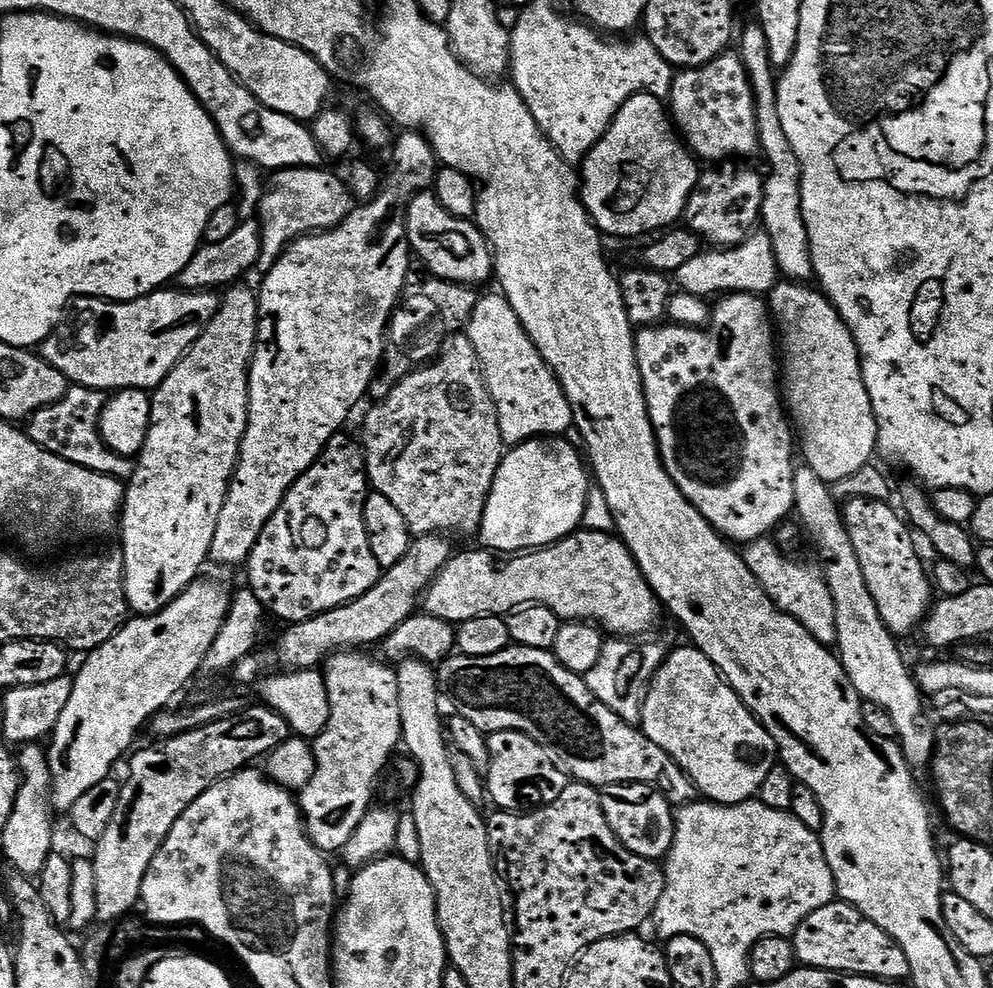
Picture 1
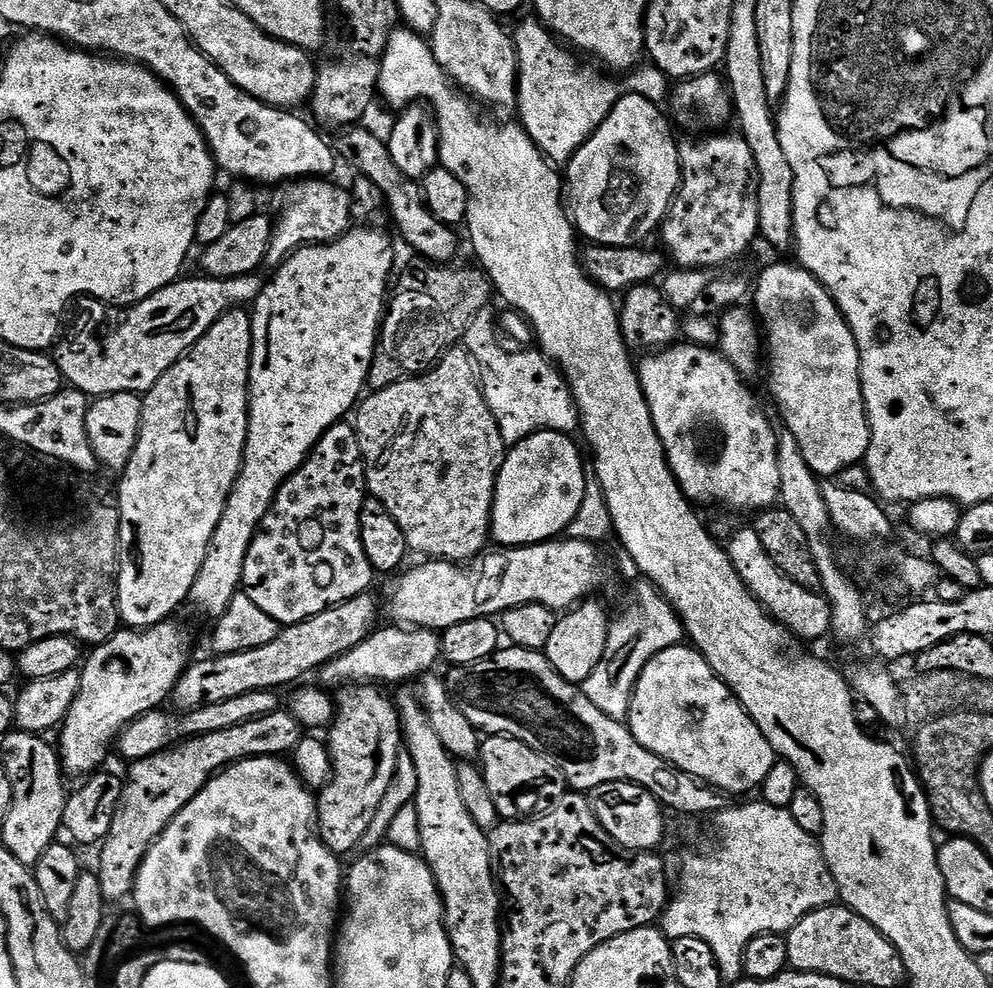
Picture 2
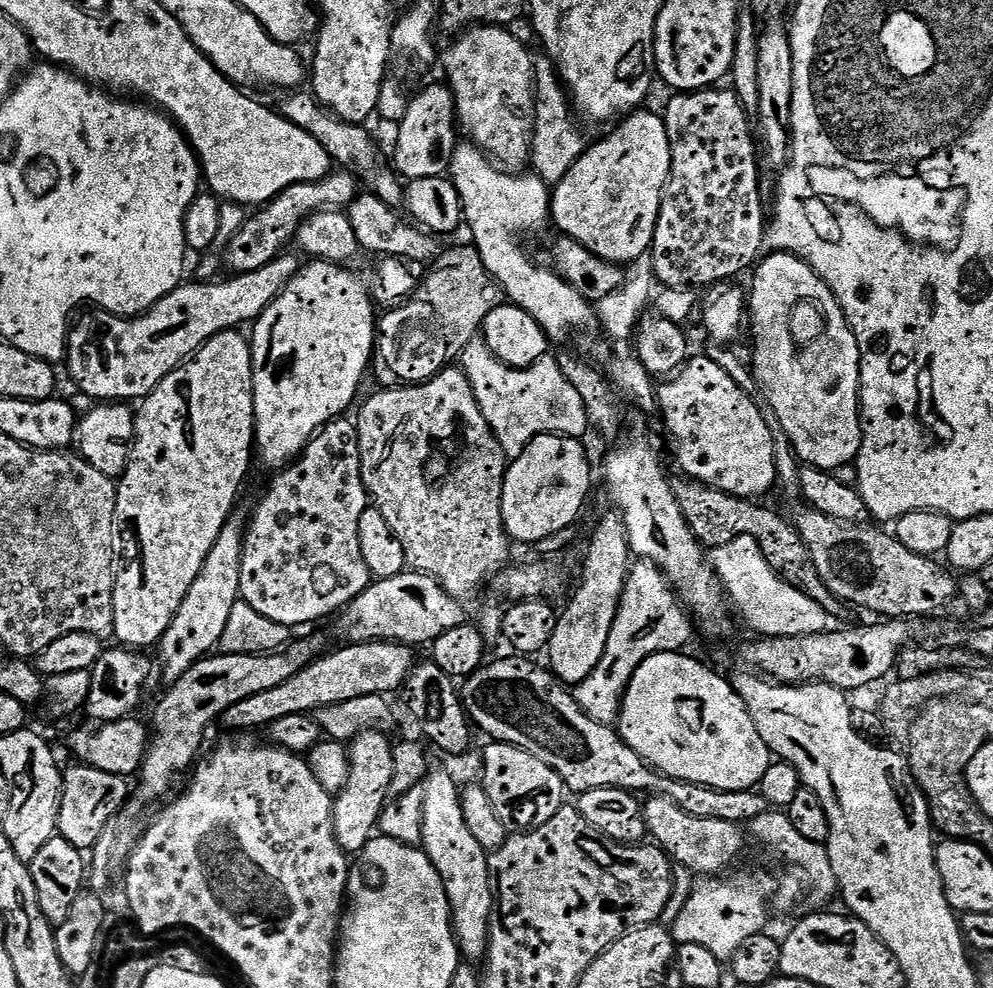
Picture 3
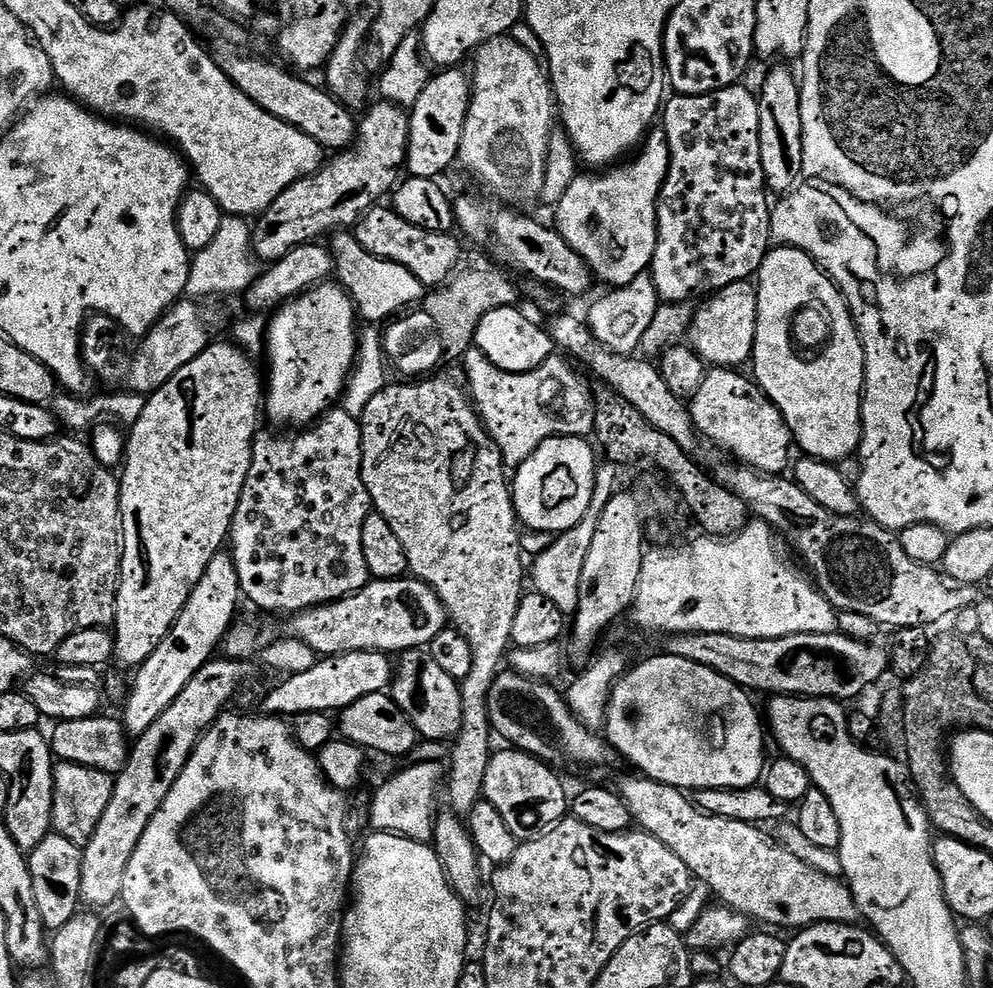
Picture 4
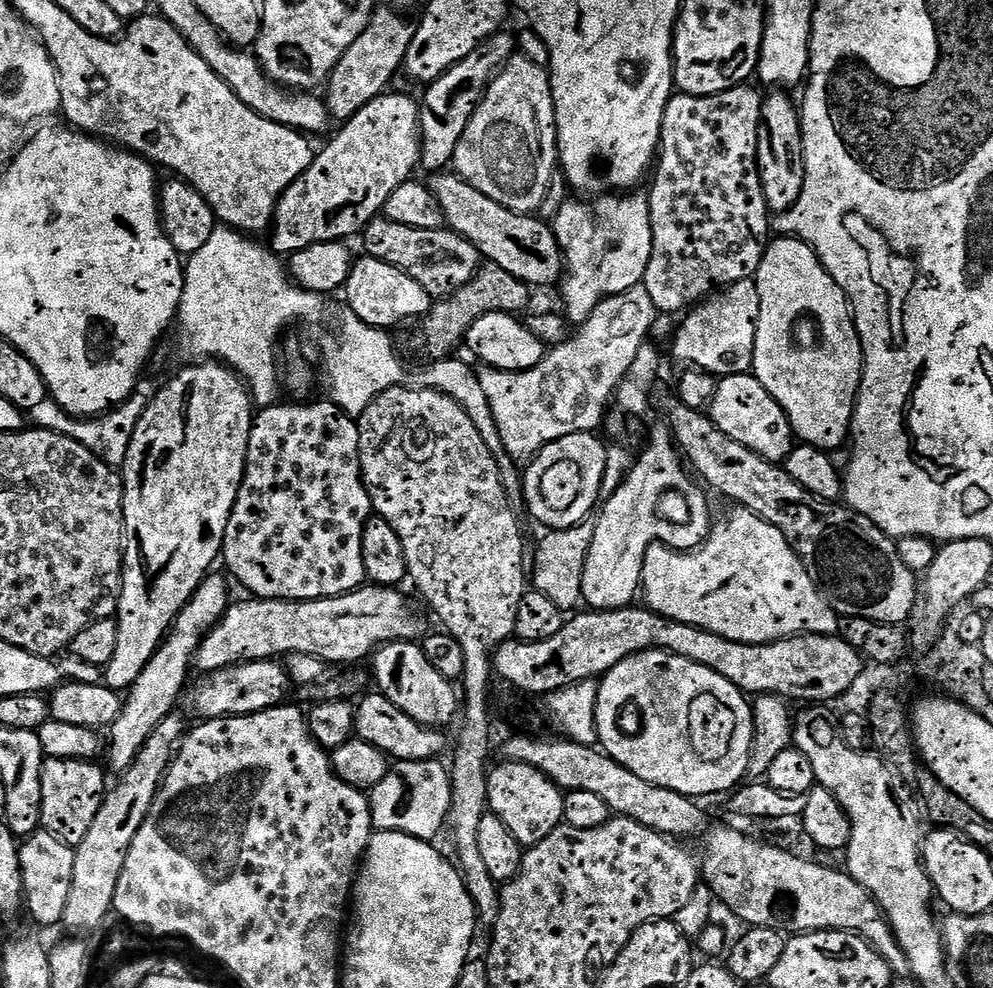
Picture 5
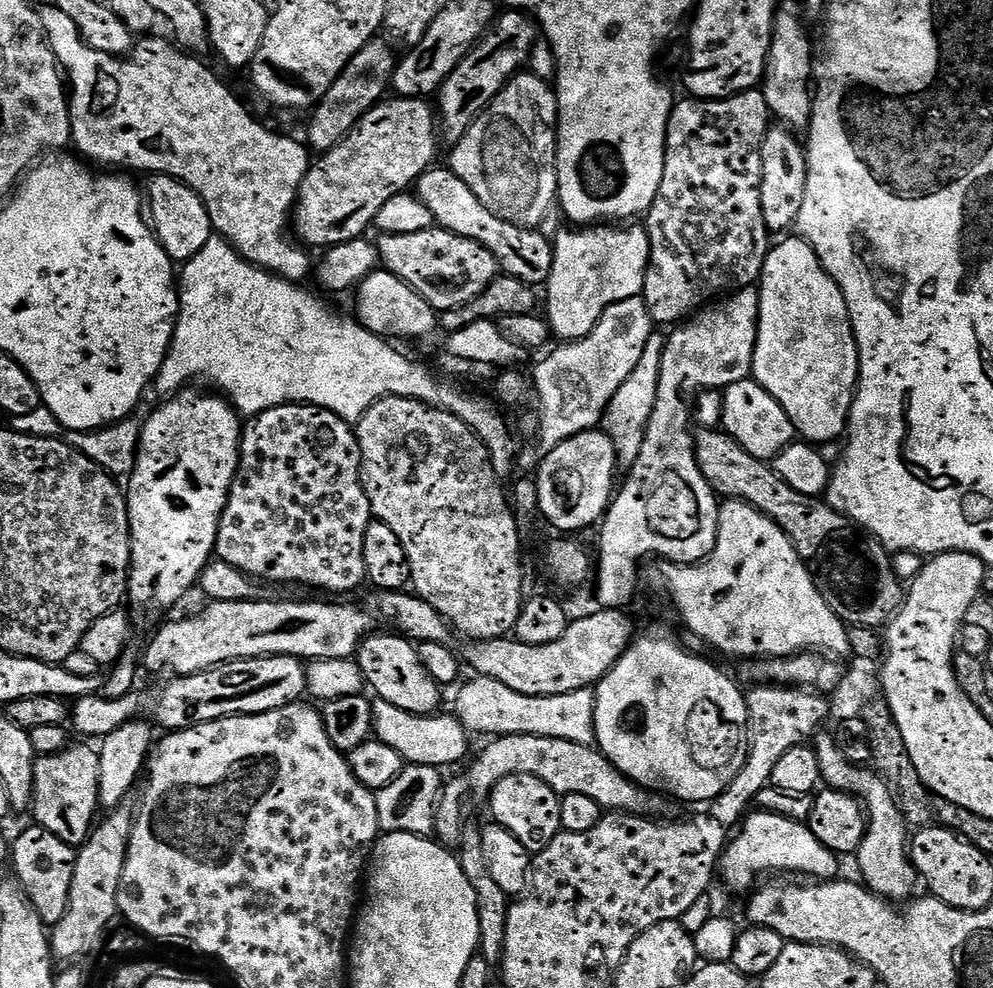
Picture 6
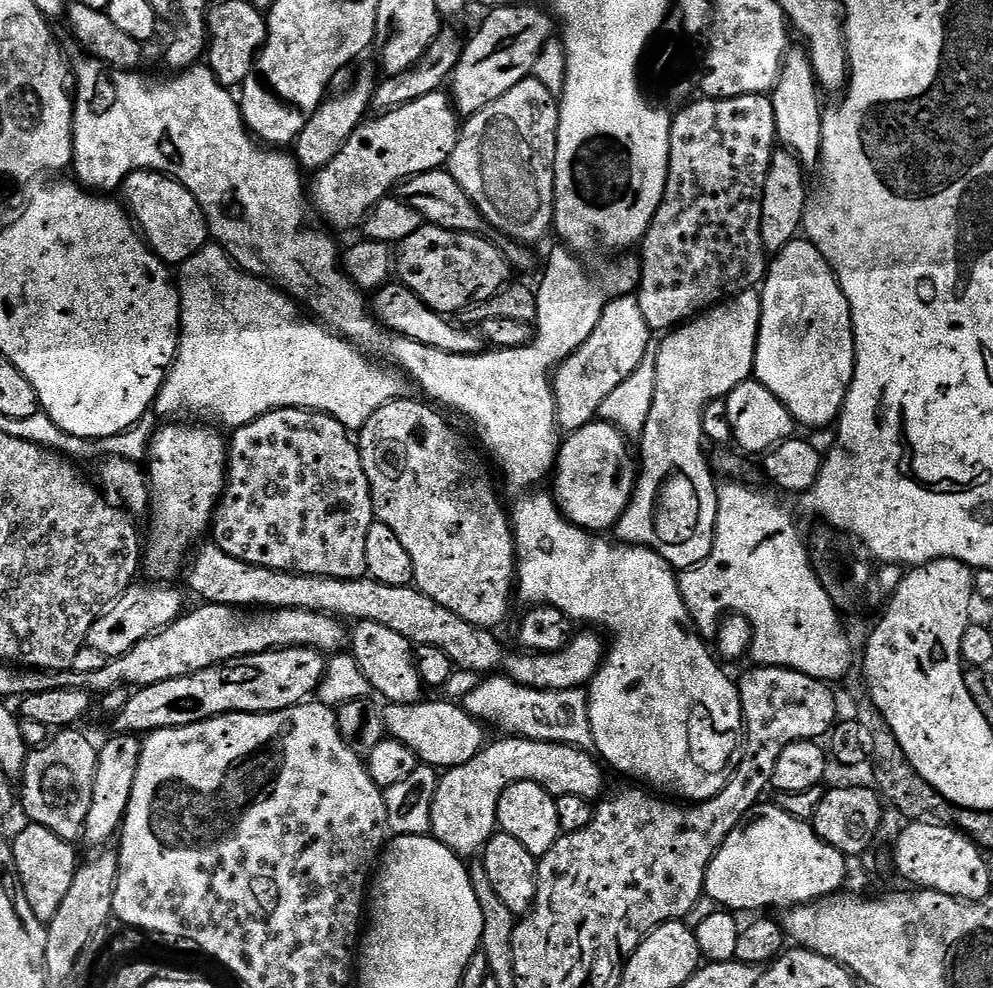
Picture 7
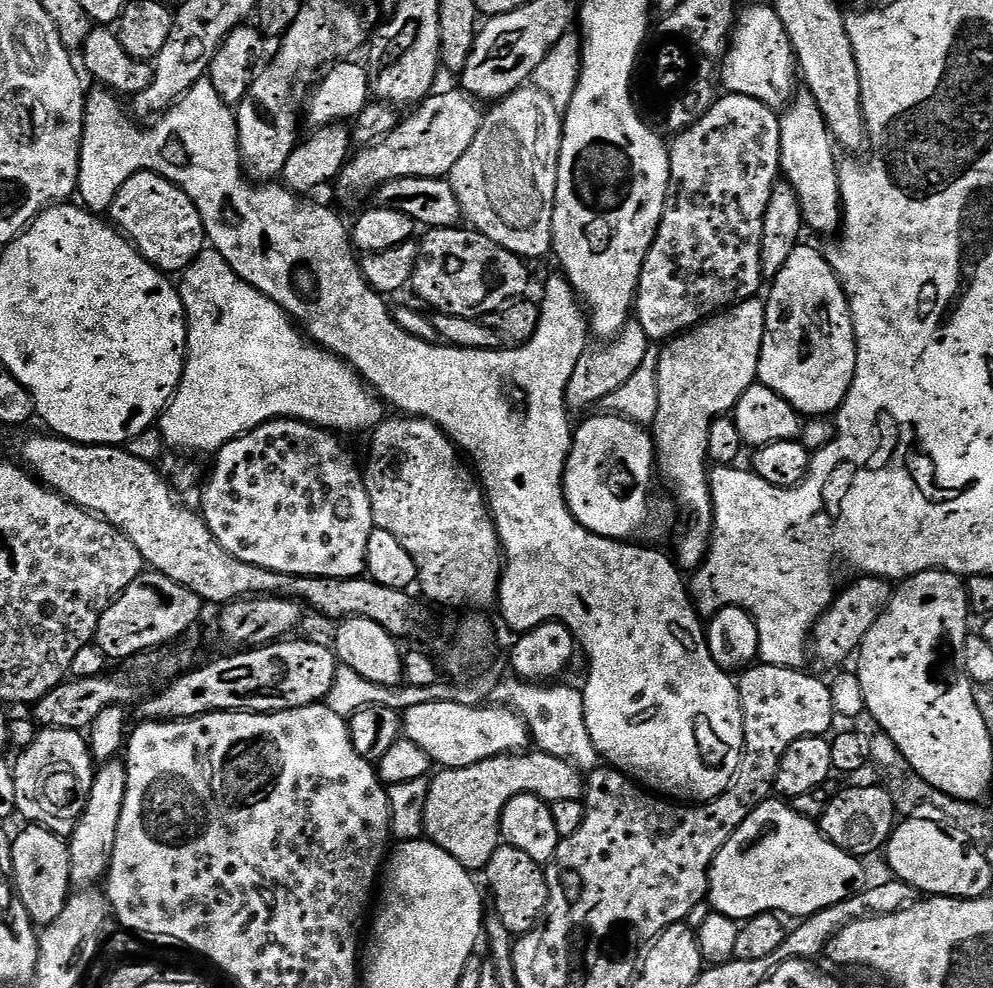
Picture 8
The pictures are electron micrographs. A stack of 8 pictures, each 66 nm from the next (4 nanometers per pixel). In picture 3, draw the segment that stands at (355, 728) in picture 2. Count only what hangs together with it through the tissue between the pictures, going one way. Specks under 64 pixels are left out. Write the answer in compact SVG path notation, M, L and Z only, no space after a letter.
M383 731L360 732L350 741L350 778L341 792L335 793L332 805L334 834L342 850L349 854L359 854L377 835L380 816L390 797L390 780L394 777L393 741L388 741Z

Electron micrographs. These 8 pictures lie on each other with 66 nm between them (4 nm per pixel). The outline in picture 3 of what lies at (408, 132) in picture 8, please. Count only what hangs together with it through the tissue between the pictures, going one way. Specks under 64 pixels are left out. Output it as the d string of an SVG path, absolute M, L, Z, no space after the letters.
M336 170L319 182L305 182L291 184L285 192L280 193L274 200L269 200L251 217L245 219L244 225L232 236L232 241L226 246L226 268L229 273L249 272L262 270L274 258L278 258L285 251L287 244L291 245L296 239L296 232L301 224L312 215L326 208L337 210L347 209L348 205L356 199L357 177L347 170Z

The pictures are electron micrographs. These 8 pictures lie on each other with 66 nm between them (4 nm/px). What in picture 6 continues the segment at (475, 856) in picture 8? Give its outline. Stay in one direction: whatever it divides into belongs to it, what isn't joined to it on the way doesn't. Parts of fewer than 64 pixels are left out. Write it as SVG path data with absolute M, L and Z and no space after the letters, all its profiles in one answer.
M534 734L498 736L489 739L485 744L488 745L481 750L480 757L473 762L472 769L468 772L468 784L464 780L452 780L443 785L440 802L436 806L434 836L445 846L459 845L460 835L464 833L468 788L487 797L492 787L502 782L502 778L510 778L510 774L530 774L534 778L542 778L542 782L546 782L546 786L550 786L550 790L554 790L560 797L586 794L586 798L594 798L601 810L609 813L631 812L634 816L651 817L653 814L660 814L666 803L663 795L641 788L630 777L619 772L595 746L582 746L578 742L566 742L562 738L546 738Z

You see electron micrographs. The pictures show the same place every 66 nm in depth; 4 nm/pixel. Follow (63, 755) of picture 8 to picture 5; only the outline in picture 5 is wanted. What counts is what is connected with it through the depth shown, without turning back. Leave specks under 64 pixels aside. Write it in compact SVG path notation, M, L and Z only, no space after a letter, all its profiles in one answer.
M45 759L42 766L42 818L43 831L53 832L62 842L78 845L94 823L102 806L109 781L104 781L105 769L91 760Z

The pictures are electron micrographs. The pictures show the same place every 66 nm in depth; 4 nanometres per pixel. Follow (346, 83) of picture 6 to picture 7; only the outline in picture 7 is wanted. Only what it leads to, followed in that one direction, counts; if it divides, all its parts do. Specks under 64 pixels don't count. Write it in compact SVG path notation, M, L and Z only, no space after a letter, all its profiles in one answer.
M364 68L344 93L336 98L325 99L294 145L294 155L301 169L310 170L309 172L320 171L340 153L350 134L367 117L377 85L378 77L376 78L375 72L370 68Z

